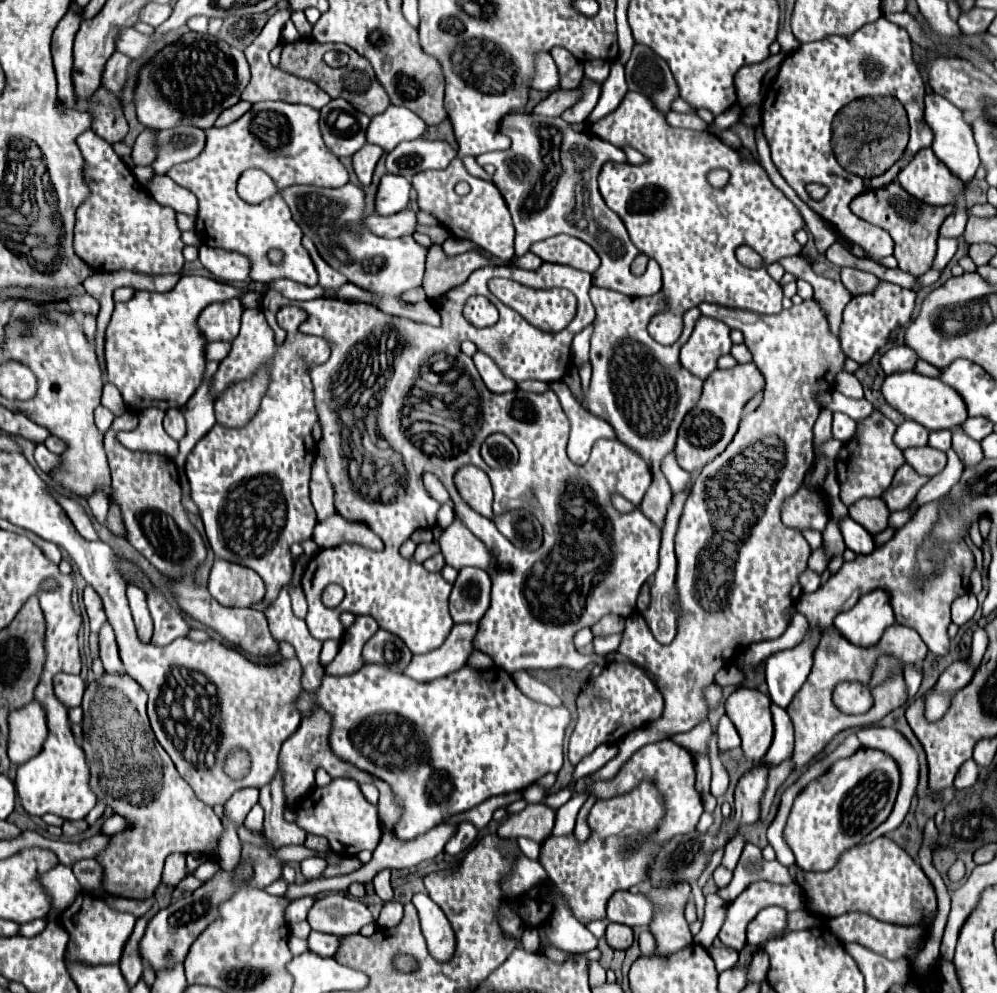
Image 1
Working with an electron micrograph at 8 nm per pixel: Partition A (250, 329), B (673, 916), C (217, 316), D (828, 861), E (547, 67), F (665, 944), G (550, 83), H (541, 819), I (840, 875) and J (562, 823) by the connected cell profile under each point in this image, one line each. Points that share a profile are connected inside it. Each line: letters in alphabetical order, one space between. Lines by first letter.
A
B F
C
D
E G
H
I
J

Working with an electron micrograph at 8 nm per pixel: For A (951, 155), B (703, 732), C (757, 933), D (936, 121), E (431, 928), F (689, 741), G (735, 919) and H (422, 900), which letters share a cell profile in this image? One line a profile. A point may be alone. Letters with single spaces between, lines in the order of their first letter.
A D
B F
C
E H
G

